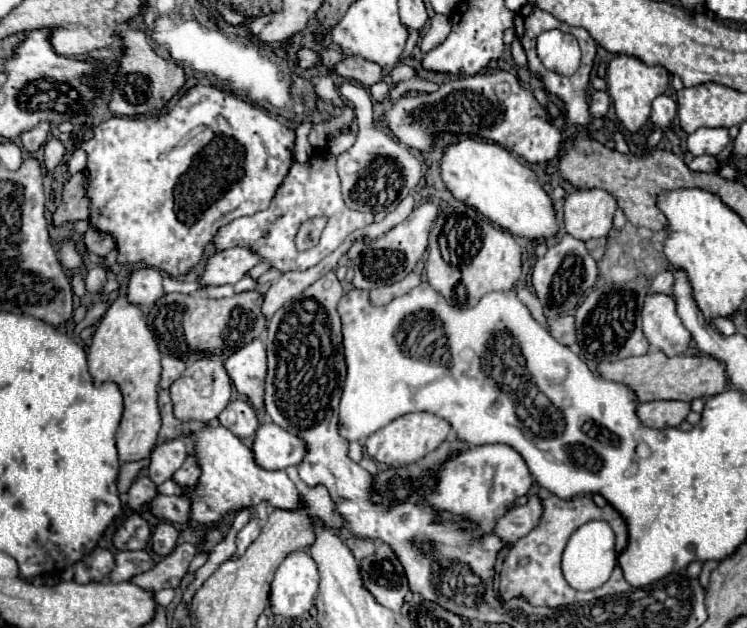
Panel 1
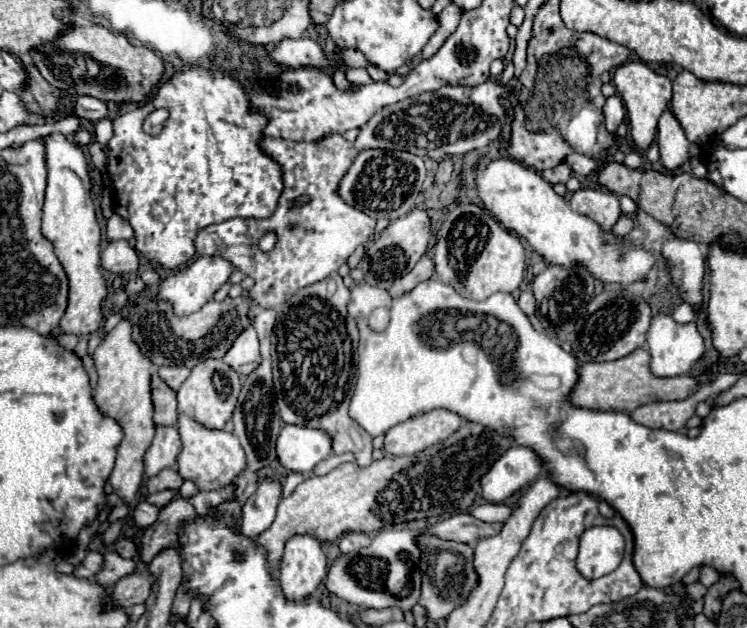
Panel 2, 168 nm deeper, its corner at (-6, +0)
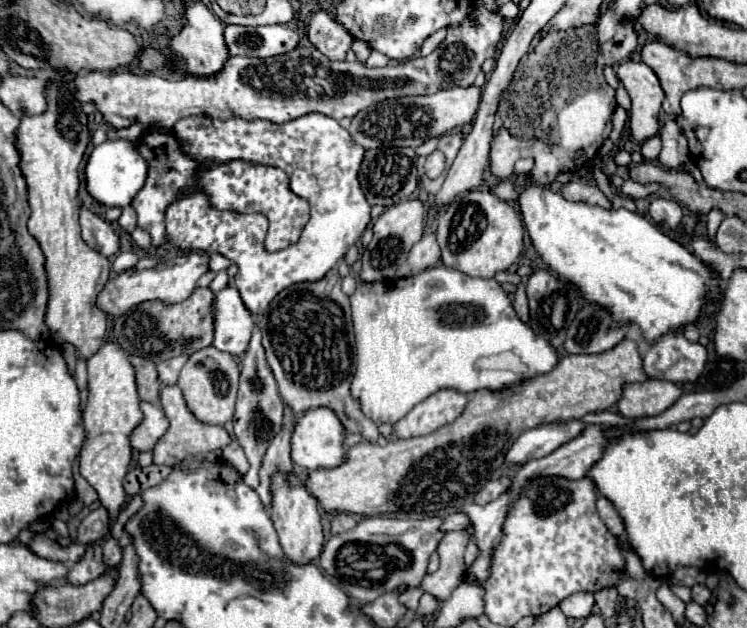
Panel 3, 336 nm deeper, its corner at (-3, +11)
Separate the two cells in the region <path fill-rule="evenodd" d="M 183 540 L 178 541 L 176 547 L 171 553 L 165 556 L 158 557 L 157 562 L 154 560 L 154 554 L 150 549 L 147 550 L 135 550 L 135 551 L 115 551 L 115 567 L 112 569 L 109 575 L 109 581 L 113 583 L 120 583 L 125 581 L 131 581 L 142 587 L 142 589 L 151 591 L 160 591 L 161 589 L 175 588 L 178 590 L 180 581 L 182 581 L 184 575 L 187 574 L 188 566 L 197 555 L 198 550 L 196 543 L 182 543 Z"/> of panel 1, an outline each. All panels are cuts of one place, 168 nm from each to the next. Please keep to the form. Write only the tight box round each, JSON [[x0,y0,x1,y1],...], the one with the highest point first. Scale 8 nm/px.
[[131,540,198,592],[109,549,155,583]]

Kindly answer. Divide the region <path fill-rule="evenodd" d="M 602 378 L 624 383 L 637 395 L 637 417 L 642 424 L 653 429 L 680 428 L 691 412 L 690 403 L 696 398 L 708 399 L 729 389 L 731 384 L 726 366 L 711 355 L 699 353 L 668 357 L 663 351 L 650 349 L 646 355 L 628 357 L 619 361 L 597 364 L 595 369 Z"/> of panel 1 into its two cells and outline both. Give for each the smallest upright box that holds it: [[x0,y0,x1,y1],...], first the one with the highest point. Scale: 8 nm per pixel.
[[595,349,731,403],[637,400,691,429]]

